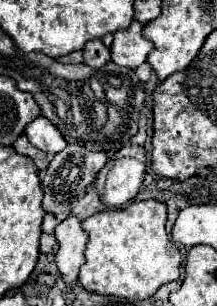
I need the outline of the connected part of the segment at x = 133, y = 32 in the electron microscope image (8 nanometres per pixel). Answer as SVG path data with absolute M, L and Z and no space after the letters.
M133 21L129 29L117 31L113 45L111 45L111 61L119 67L135 69L141 63L145 63L147 53L153 49L153 45L143 37L141 23Z

